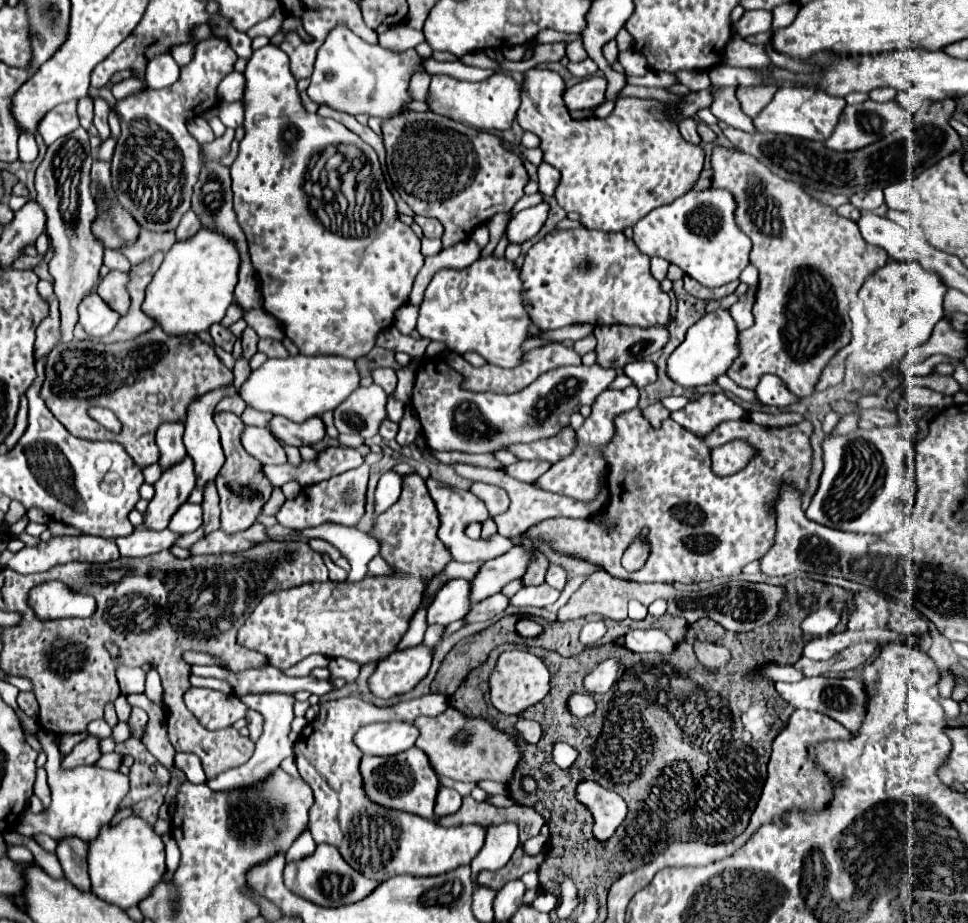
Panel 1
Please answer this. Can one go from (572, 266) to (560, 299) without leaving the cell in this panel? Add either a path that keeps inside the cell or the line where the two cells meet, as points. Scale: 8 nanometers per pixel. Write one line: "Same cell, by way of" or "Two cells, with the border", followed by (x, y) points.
Same cell, by way of (559, 280)

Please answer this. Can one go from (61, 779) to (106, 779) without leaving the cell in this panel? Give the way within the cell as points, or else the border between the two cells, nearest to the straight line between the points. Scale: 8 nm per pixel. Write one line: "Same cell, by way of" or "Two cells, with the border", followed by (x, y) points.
Same cell, by way of (86, 785), (97, 780), (103, 773)

